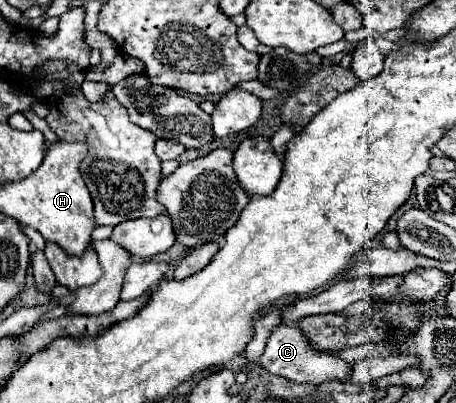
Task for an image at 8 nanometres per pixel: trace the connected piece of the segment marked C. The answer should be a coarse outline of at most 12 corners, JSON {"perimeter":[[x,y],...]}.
{"perimeter":[[279,324],[259,366],[293,382],[345,380],[349,366]]}

